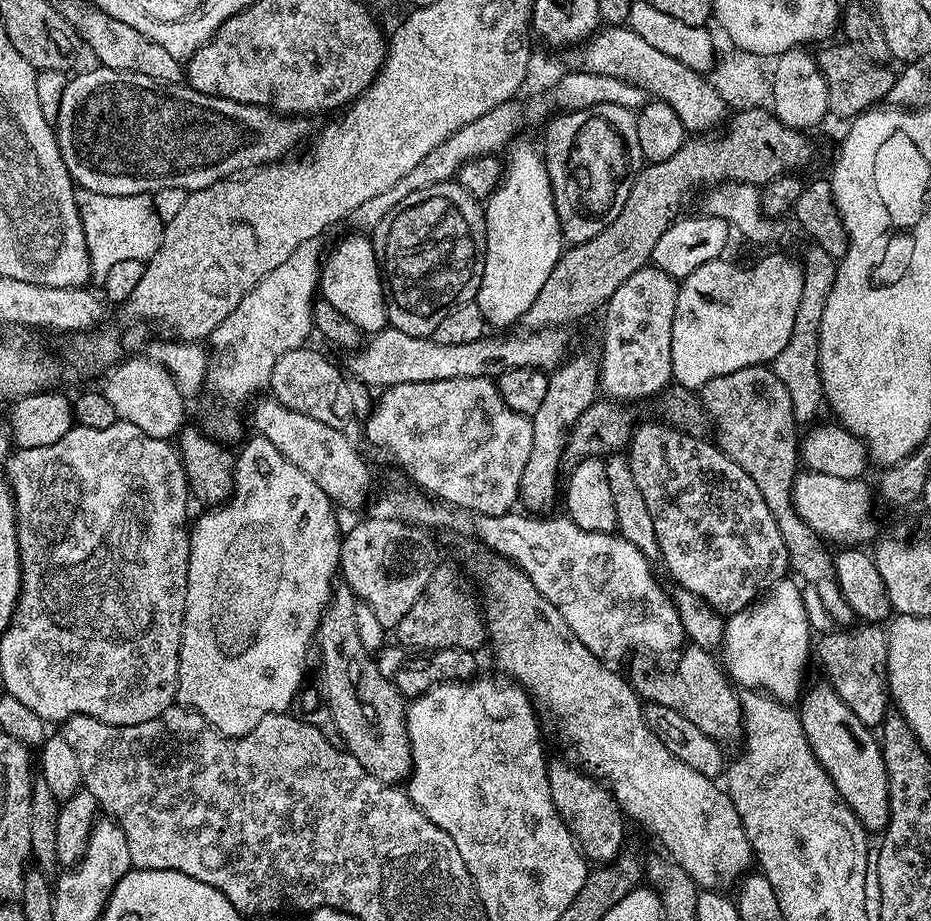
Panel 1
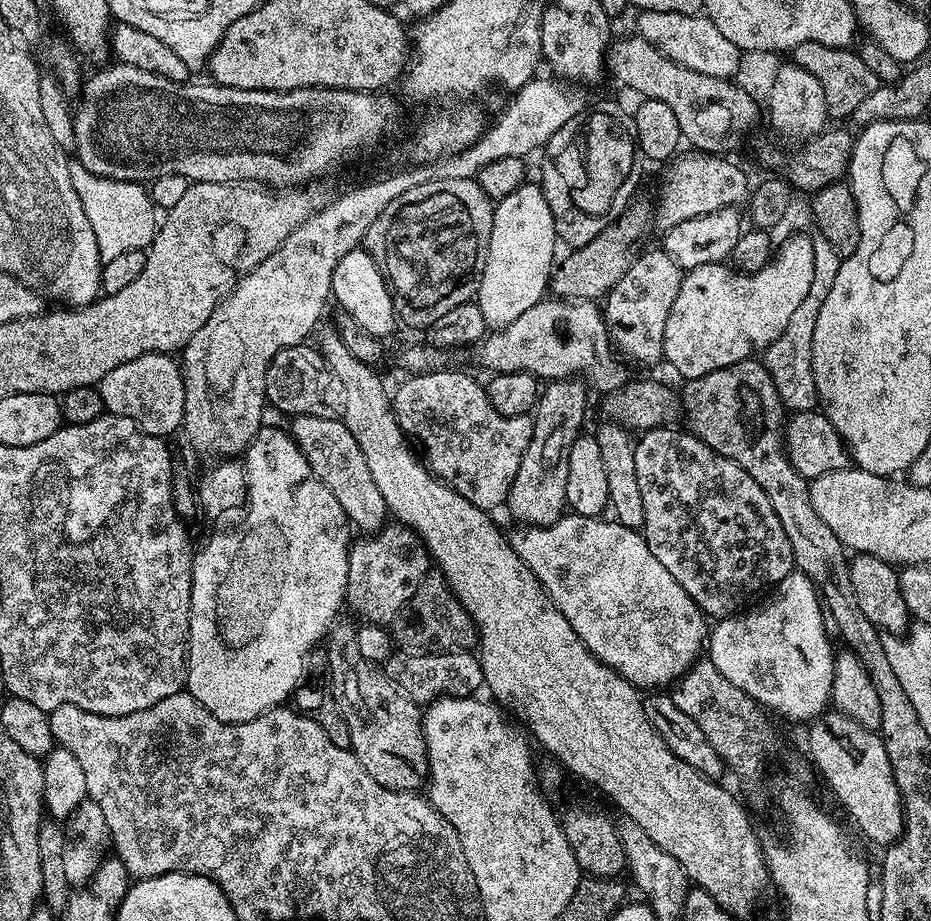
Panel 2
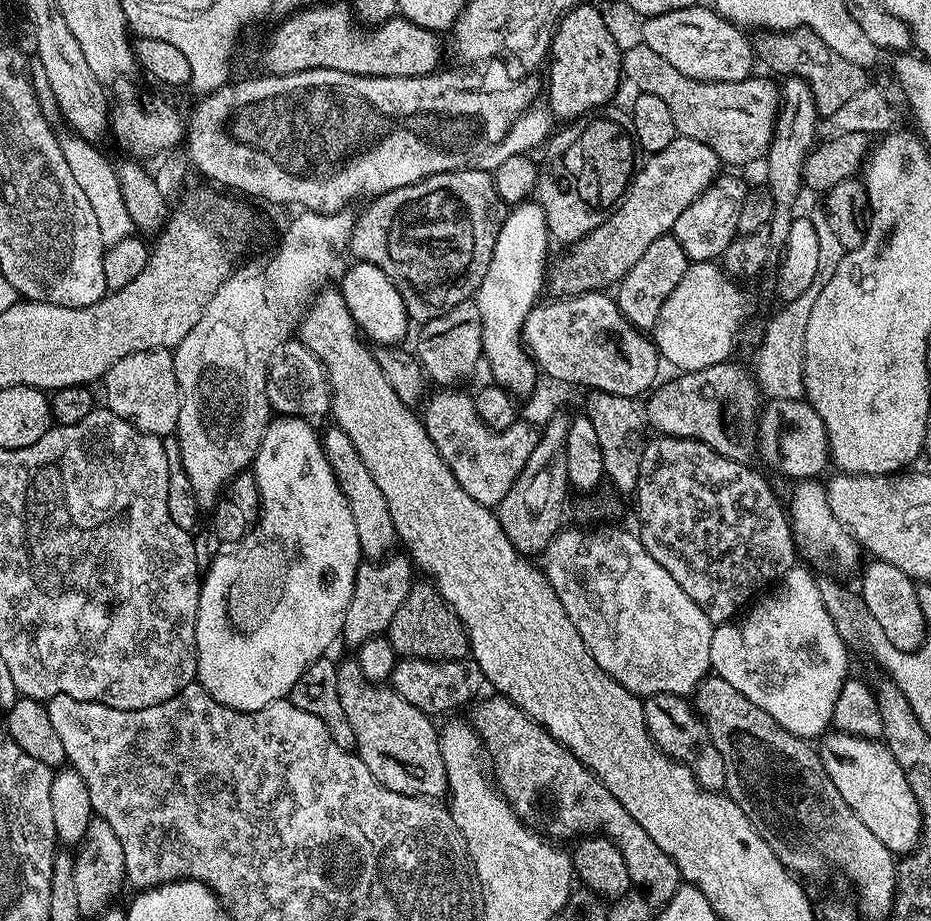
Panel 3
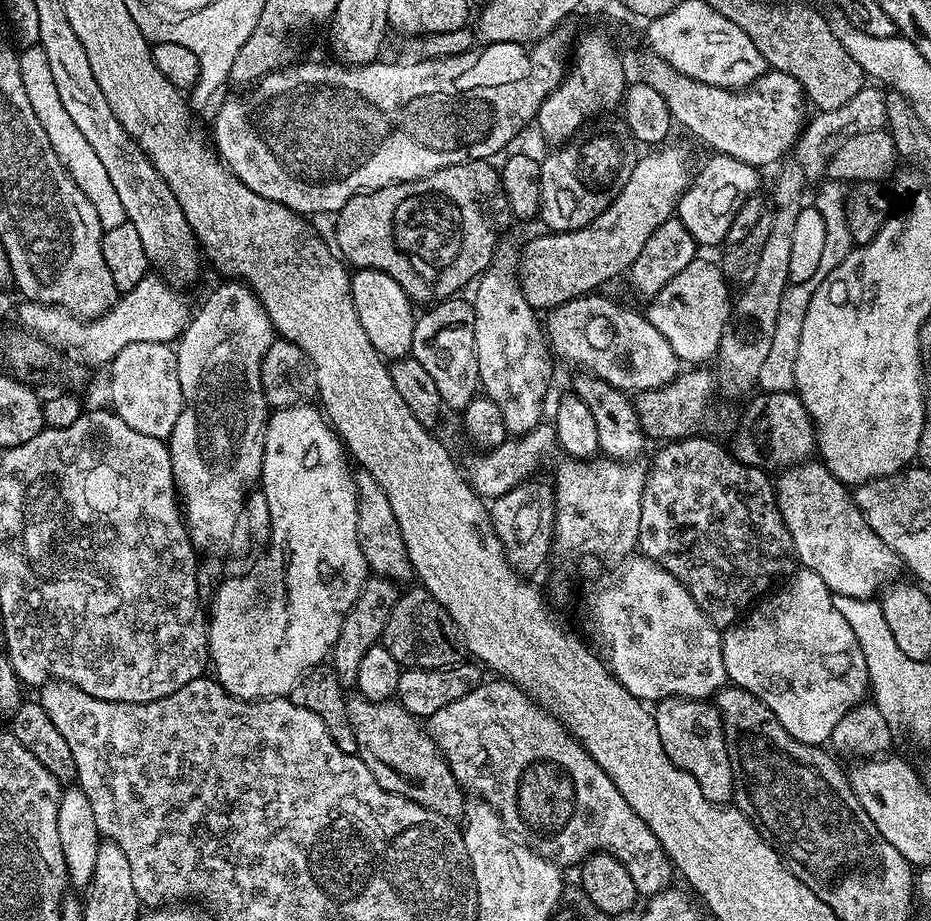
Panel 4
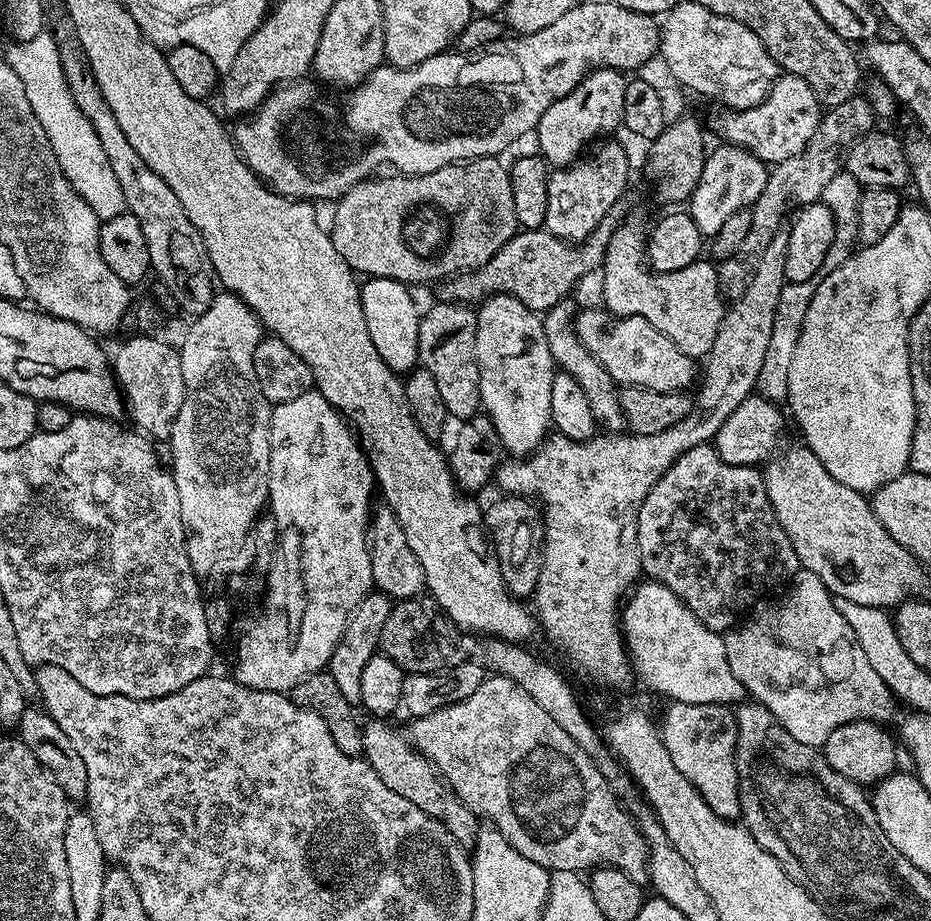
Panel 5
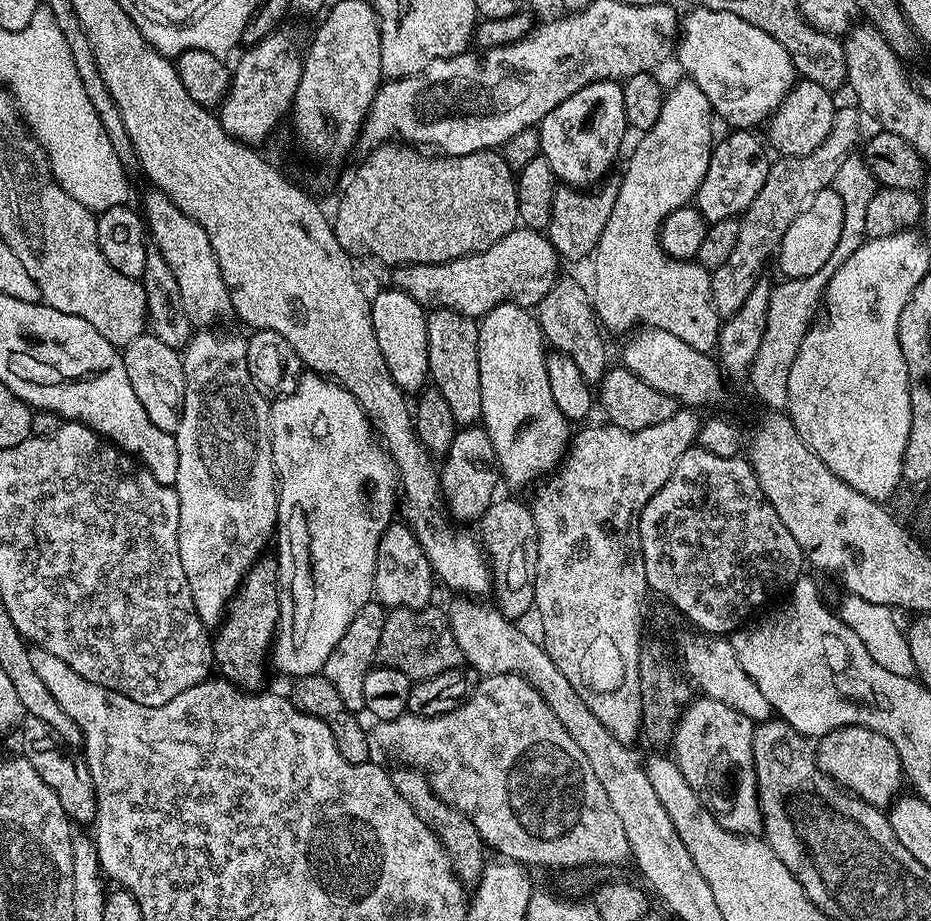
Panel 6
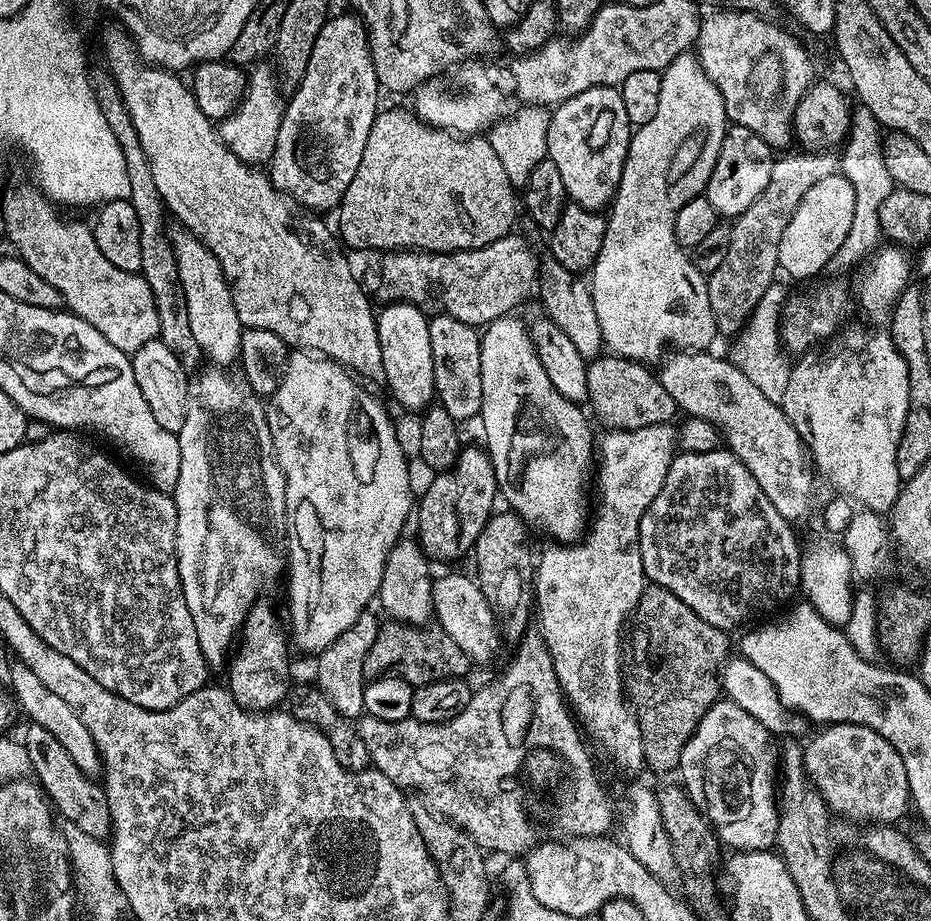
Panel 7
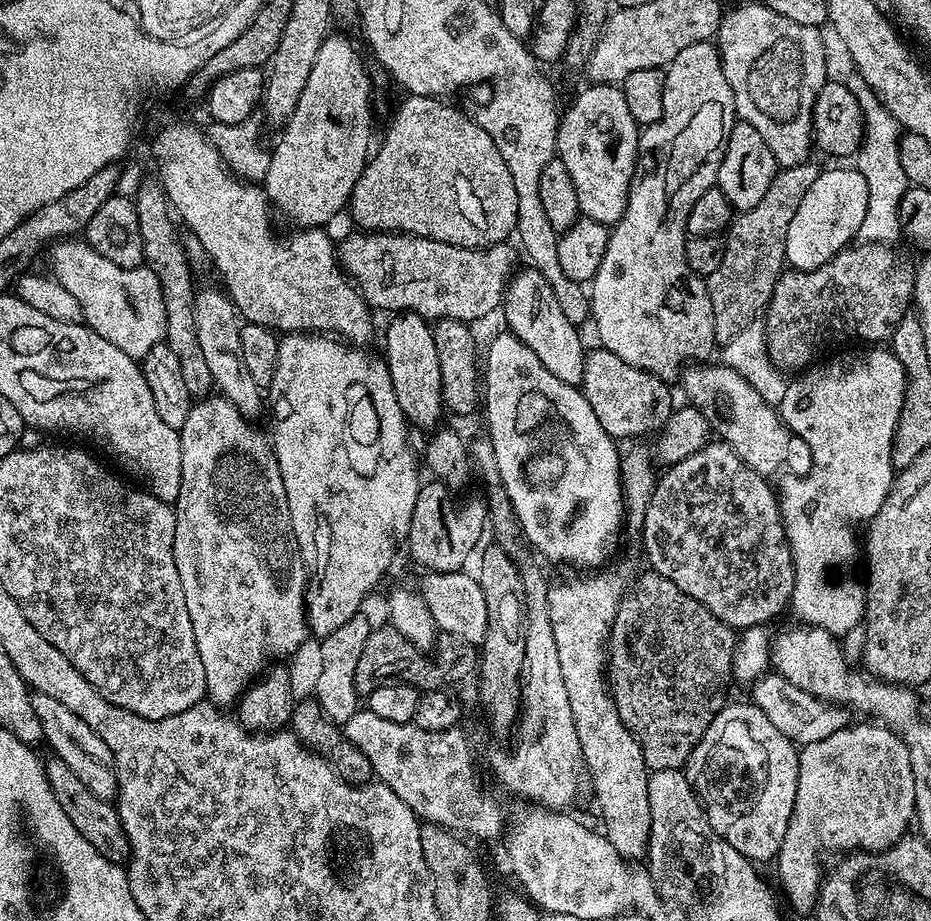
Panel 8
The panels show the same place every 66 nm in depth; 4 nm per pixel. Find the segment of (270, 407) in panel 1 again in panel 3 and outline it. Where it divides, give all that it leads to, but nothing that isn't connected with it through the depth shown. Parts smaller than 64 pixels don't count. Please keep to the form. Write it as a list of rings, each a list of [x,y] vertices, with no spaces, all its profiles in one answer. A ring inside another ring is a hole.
[[[332,426],[322,436],[324,453],[332,467],[332,473],[336,481],[340,483],[342,494],[346,498],[346,502],[350,506],[350,514],[354,514],[354,531],[358,533],[358,546],[361,553],[369,561],[383,560],[385,556],[393,551],[392,547],[397,547],[398,537],[394,530],[394,518],[390,518],[390,506],[386,506],[386,498],[382,498],[382,490],[378,490],[378,485],[374,483],[374,477],[370,475],[370,470],[366,470],[366,462],[362,462],[362,457],[358,455],[358,450],[354,450],[354,442],[350,442],[350,438],[342,429]]]

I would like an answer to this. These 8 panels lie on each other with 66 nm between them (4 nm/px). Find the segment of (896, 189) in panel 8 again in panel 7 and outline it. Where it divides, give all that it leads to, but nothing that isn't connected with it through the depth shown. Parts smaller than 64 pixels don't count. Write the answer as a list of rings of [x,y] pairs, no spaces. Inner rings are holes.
[[[863,106],[853,111],[852,126],[842,151],[844,151],[844,156],[842,152],[838,160],[838,168],[848,179],[850,186],[854,186],[854,222],[850,222],[850,234],[846,234],[846,242],[842,242],[842,246],[838,246],[838,254],[830,258],[827,271],[832,274],[842,274],[840,272],[850,267],[851,264],[858,263],[859,265],[861,261],[871,257],[877,251],[881,243],[879,240],[882,240],[880,231],[882,202],[890,198],[894,187],[890,170],[886,170],[884,161],[882,125],[876,121],[874,114],[870,114],[870,110],[866,110]]]

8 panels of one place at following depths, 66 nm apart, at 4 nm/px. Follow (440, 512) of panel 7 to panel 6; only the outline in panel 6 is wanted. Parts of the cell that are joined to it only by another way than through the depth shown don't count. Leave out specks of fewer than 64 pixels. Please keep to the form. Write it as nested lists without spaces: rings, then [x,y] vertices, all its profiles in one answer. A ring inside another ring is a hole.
[[[464,426],[457,431],[450,450],[439,465],[440,494],[444,497],[447,511],[460,522],[479,521],[484,512],[497,499],[496,487],[502,484],[500,463],[490,442],[490,434],[482,426]]]

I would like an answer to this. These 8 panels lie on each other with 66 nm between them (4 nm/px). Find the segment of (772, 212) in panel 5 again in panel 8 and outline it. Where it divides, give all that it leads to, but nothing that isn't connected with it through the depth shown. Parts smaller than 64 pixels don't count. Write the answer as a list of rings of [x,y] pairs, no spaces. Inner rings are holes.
[[[812,162],[780,168],[770,182],[770,190],[762,194],[762,202],[739,213],[727,229],[722,263],[714,274],[706,278],[710,306],[714,306],[714,338],[717,345],[723,346],[730,342],[730,338],[742,334],[742,330],[757,323],[758,317],[767,309],[780,273],[786,268],[786,230],[802,198],[806,198],[806,190],[814,186],[814,178],[818,178],[820,171]]]

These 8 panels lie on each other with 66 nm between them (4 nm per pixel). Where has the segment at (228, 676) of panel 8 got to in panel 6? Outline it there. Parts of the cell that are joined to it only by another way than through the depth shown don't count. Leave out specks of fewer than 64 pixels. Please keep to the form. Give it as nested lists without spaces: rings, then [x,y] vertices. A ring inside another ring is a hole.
[[[200,330],[183,349],[184,362],[184,408],[180,412],[180,424],[176,427],[175,437],[178,446],[178,478],[174,485],[178,494],[178,550],[182,558],[182,570],[186,570],[186,582],[190,582],[190,594],[194,598],[194,606],[198,618],[205,628],[212,630],[221,623],[225,611],[240,588],[248,569],[266,552],[268,543],[273,543],[277,535],[276,515],[278,514],[278,498],[276,497],[276,467],[272,461],[272,431],[268,429],[270,411],[269,397],[264,396],[254,386],[250,378],[250,370],[246,366],[247,339],[236,332],[216,332],[220,330]]]

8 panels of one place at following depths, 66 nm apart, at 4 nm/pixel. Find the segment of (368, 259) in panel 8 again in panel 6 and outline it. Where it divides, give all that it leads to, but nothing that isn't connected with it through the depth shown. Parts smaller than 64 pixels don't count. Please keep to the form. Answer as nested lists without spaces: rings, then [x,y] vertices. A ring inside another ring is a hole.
[[[517,226],[484,252],[475,252],[441,264],[410,264],[397,267],[393,271],[396,273],[393,274],[391,283],[407,296],[412,296],[414,302],[418,302],[425,310],[449,308],[463,316],[479,318],[494,310],[494,306],[509,302],[518,304],[521,308],[535,309],[542,302],[542,298],[546,298],[546,294],[550,294],[550,290],[556,285],[558,279],[556,267],[561,267],[561,264],[562,261],[556,254],[556,247],[544,232]]]

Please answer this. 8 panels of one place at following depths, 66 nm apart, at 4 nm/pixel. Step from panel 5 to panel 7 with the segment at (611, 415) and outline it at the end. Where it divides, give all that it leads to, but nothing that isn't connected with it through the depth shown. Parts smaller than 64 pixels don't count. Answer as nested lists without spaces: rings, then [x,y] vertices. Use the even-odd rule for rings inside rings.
[[[551,254],[540,260],[540,274],[538,277],[538,296],[544,302],[543,315],[560,327],[562,334],[574,342],[578,354],[582,354],[584,361],[596,359],[604,348],[602,330],[598,326],[598,314],[594,314],[594,298],[587,279],[577,273],[566,270],[562,262],[555,260]]]

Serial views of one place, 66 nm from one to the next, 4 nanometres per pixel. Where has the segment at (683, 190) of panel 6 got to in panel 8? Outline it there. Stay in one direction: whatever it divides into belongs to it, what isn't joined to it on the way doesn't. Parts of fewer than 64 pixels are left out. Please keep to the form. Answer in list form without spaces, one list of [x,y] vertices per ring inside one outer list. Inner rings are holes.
[[[703,40],[694,46],[686,46],[686,50],[682,50],[682,54],[678,54],[678,58],[674,58],[671,64],[667,65],[664,77],[666,78],[666,86],[662,98],[662,118],[658,118],[658,122],[647,125],[641,131],[640,145],[636,151],[636,169],[630,182],[626,208],[620,221],[611,225],[606,254],[602,258],[602,266],[598,266],[596,276],[590,281],[590,320],[591,323],[596,323],[596,332],[600,335],[599,343],[606,350],[610,350],[610,354],[618,354],[618,358],[622,358],[622,362],[630,362],[630,366],[634,366],[638,370],[646,370],[660,380],[672,382],[681,375],[685,366],[691,365],[693,362],[707,361],[711,357],[708,355],[711,354],[712,348],[714,352],[717,347],[714,338],[714,306],[710,306],[708,286],[705,277],[690,270],[690,266],[686,262],[684,241],[688,230],[690,210],[694,207],[694,202],[698,202],[698,198],[702,198],[702,194],[706,194],[706,190],[710,190],[715,185],[718,166],[722,166],[722,158],[728,145],[728,135],[737,124],[738,117],[734,106],[734,94],[730,90],[730,82],[726,82],[726,74],[722,70],[722,62],[720,61],[720,49],[716,47],[715,43]]]

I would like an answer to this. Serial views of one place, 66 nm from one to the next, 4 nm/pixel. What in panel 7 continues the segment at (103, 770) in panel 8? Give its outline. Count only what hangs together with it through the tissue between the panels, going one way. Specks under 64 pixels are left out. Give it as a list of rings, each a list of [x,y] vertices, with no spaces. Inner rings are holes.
[[[20,660],[11,661],[7,681],[10,685],[12,684],[10,690],[19,711],[21,708],[29,716],[27,719],[31,723],[46,726],[46,730],[50,730],[50,734],[54,734],[54,738],[58,738],[62,747],[68,750],[68,754],[72,756],[72,760],[78,765],[78,768],[88,776],[97,777],[103,771],[100,751],[90,730],[86,730],[82,718],[78,718],[78,714],[74,714],[74,710],[70,710],[68,703],[63,698],[58,698],[58,694],[53,694],[47,686],[42,686],[42,682],[38,682],[34,670],[30,670],[30,666],[26,666]]]

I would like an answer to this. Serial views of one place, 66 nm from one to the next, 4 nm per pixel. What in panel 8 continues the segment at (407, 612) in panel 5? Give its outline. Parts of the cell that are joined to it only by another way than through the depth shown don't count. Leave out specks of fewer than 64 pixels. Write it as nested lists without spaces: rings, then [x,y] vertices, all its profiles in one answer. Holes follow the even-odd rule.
[[[391,623],[373,627],[370,638],[362,646],[362,654],[358,658],[358,670],[354,670],[354,686],[361,697],[368,697],[371,692],[378,690],[378,686],[395,681],[408,668],[407,679],[418,690],[431,690],[437,686],[452,684],[455,680],[464,680],[475,673],[478,668],[477,645],[457,638],[455,634],[443,633],[435,645],[436,660],[427,660],[425,653],[414,646]]]

